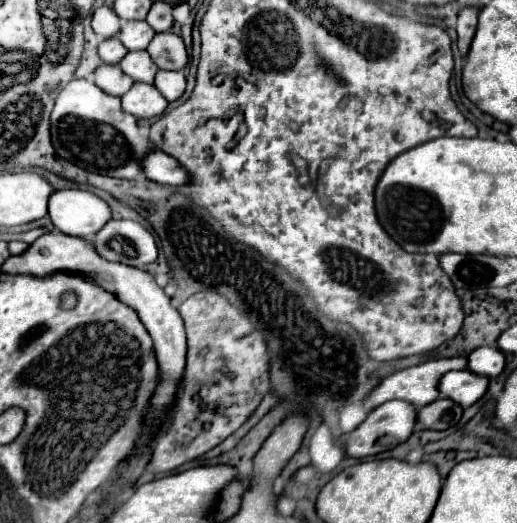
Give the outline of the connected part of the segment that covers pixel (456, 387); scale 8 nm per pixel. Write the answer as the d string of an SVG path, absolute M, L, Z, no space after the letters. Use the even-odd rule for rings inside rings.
M460 370L460 372L448 372L440 380L440 394L454 400L462 408L472 406L478 402L486 390L488 390L488 378L478 376L470 370Z

